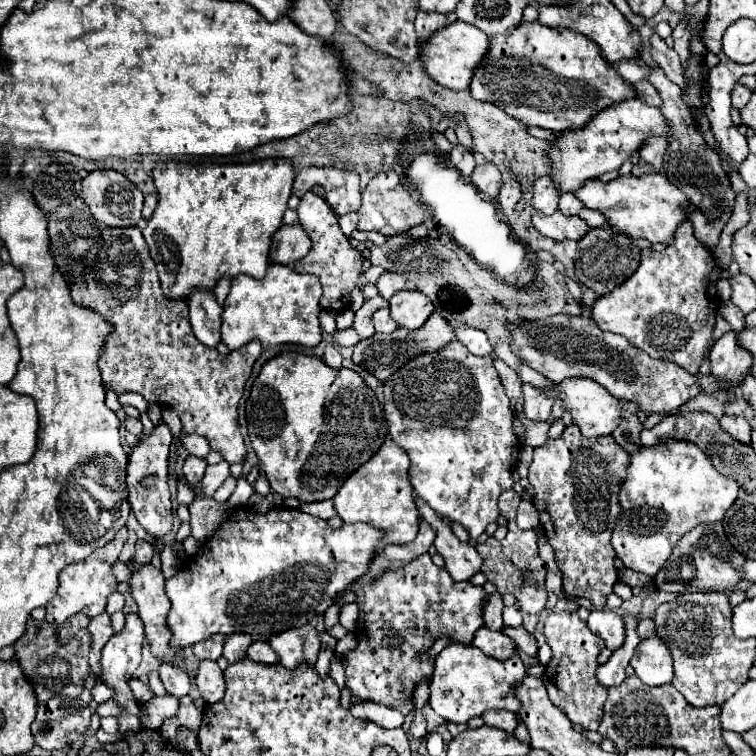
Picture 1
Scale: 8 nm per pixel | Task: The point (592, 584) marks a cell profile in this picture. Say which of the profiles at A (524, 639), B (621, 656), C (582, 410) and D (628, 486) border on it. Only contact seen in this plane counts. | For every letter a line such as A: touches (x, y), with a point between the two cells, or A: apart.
A: apart
B: apart
C: touches (586, 436)
D: touches (620, 508)

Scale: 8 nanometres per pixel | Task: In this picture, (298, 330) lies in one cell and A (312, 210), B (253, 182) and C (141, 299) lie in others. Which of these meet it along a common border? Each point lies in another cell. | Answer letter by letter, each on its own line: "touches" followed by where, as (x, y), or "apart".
A: touches (318, 281)
B: touches (253, 276)
C: touches (248, 342)

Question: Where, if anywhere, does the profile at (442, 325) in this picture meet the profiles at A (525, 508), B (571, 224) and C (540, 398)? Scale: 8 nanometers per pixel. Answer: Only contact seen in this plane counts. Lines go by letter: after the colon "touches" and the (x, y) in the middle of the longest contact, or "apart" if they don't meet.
A: apart
B: apart
C: apart

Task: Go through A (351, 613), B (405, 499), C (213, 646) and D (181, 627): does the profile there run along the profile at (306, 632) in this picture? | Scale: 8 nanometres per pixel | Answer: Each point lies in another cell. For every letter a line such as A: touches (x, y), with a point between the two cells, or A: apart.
A: apart
B: apart
C: apart
D: touches (287, 629)

